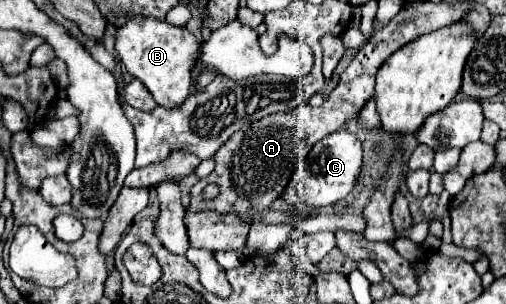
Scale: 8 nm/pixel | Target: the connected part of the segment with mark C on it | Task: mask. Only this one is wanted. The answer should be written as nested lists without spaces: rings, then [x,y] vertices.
[[[345,130],[329,134],[327,138],[323,138],[313,146],[313,150],[309,152],[309,158],[305,158],[305,164],[295,168],[289,184],[281,194],[281,200],[289,206],[307,204],[313,208],[323,208],[339,202],[355,186],[355,180],[361,170],[361,156],[363,156],[363,148],[355,134]]]

